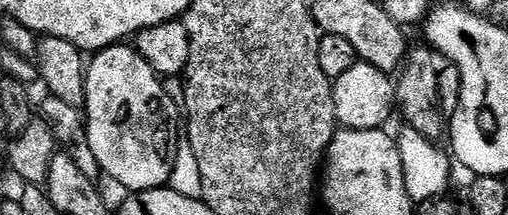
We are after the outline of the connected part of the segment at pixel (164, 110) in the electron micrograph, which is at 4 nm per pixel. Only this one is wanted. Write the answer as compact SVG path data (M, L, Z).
M121 43L112 45L109 49L101 49L95 54L96 57L87 62L86 68L86 99L84 100L83 112L86 114L86 124L88 127L88 142L90 143L90 151L94 151L94 159L98 159L101 170L105 174L108 173L121 185L124 189L132 189L133 194L144 193L148 189L165 188L172 180L172 172L174 171L174 159L178 155L178 147L182 140L182 109L178 104L177 98L172 97L164 90L164 83L159 73L155 73L150 67L150 63L146 63L146 59L142 59L142 55L136 52L131 44Z

